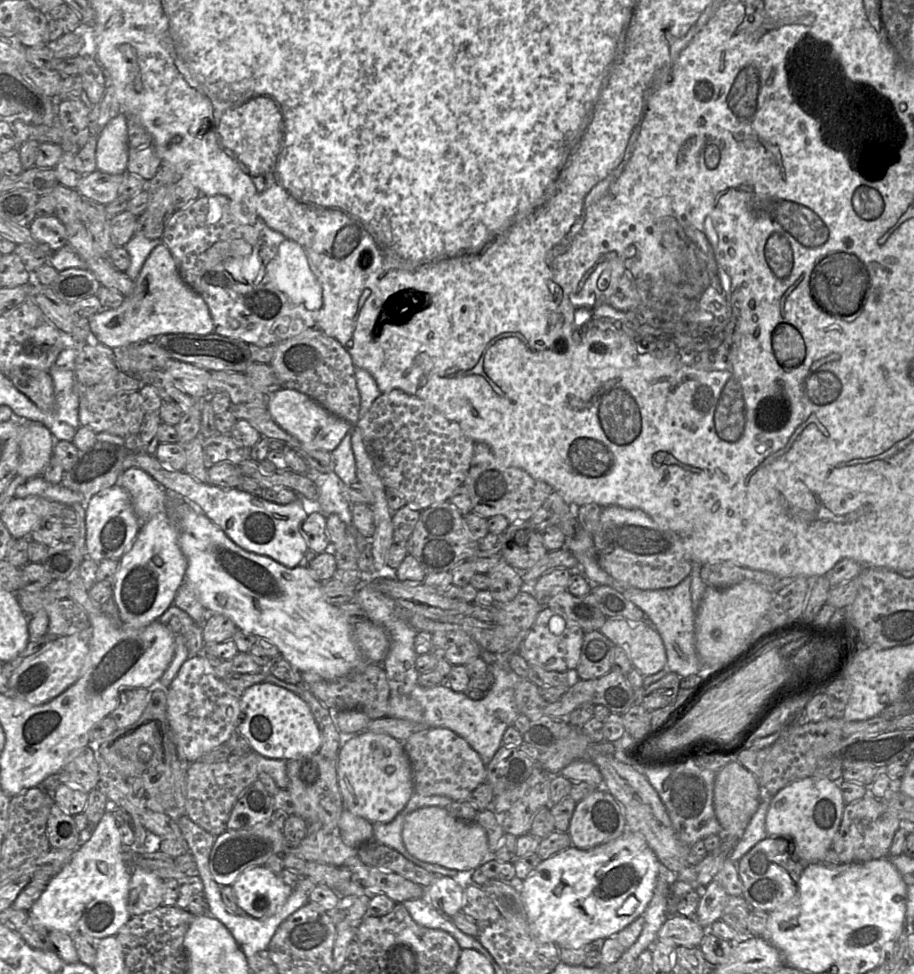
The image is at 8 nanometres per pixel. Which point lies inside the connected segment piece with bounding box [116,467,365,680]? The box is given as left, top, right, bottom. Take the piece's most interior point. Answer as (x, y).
(284, 605)

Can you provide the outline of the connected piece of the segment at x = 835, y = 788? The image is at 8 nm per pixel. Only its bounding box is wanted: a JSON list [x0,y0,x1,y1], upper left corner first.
[765,776,845,864]

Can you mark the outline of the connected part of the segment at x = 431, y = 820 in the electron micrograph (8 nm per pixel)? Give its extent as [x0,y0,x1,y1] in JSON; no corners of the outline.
[402,807,490,871]

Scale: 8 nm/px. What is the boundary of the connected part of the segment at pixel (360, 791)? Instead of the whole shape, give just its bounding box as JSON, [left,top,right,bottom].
[337,731,415,823]

